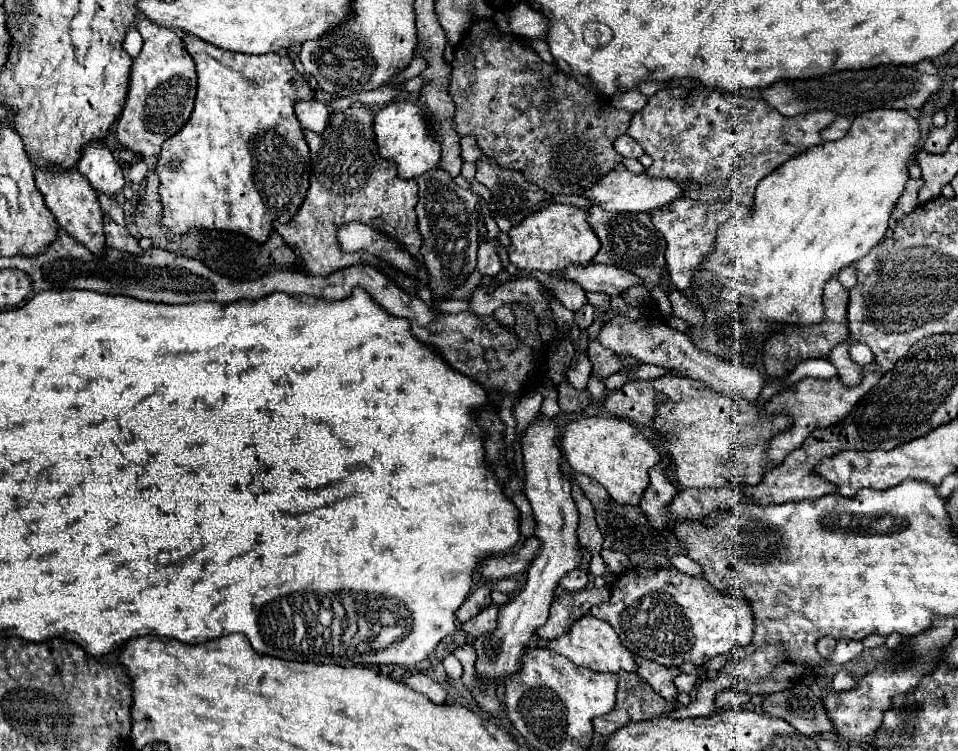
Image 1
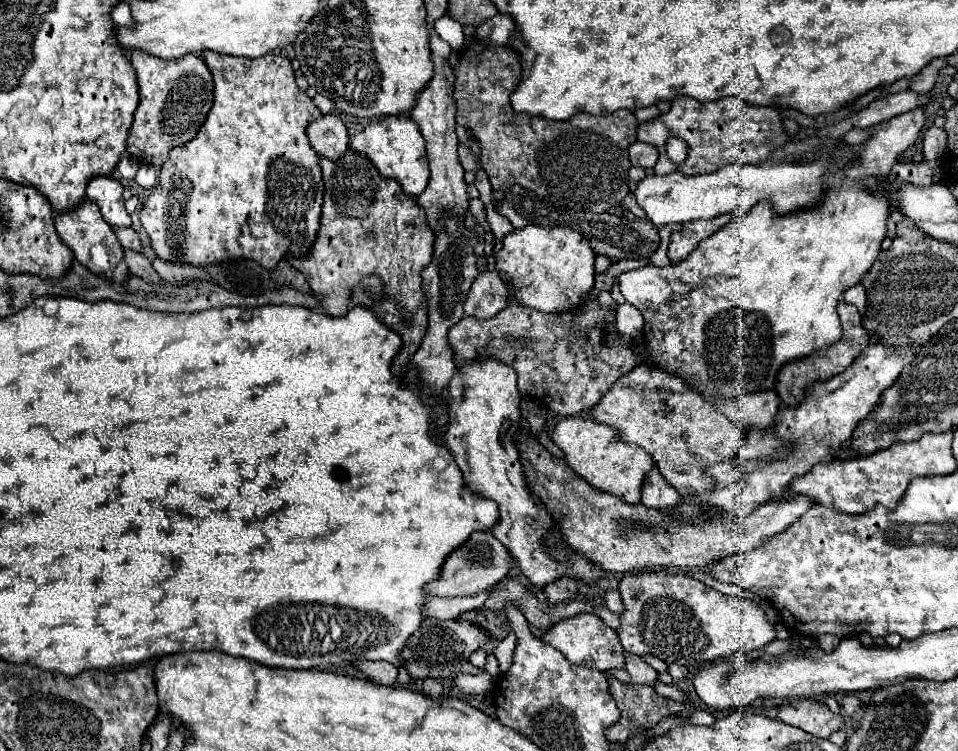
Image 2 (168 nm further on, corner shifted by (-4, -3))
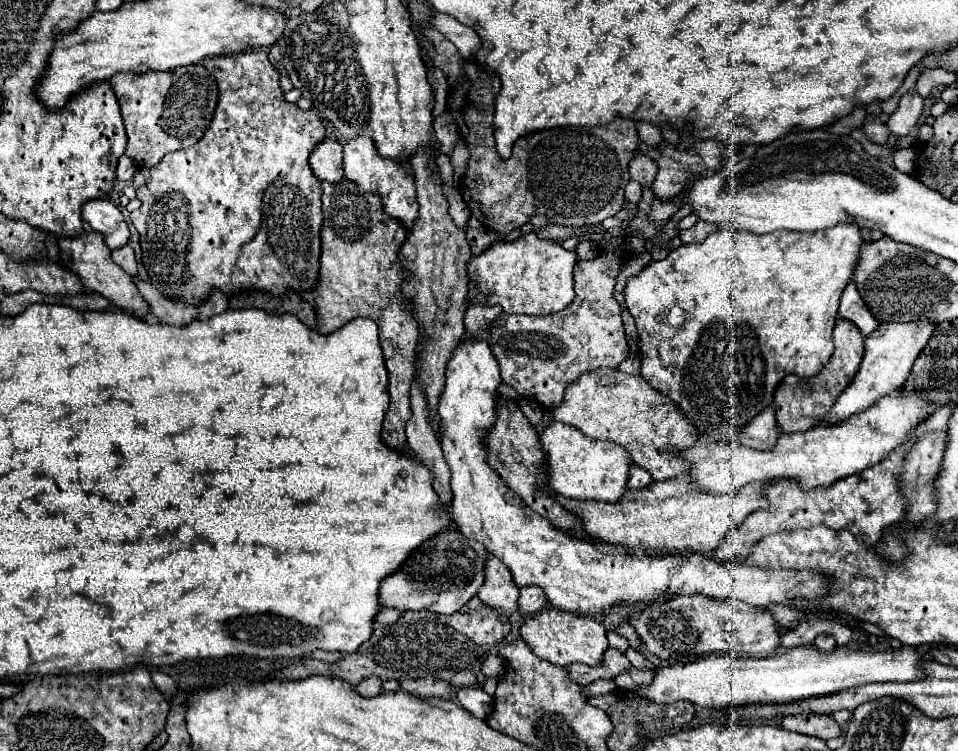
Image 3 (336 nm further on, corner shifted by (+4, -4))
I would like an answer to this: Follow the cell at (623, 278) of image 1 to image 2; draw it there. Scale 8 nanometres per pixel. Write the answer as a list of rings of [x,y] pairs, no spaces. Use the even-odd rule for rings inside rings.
[[[921,109],[877,123],[851,163],[835,175],[823,175],[823,199],[807,211],[775,215],[771,203],[757,203],[747,215],[737,215],[715,235],[699,243],[685,261],[667,267],[645,265],[621,273],[617,279],[619,291],[645,319],[643,331],[647,351],[655,365],[669,373],[677,373],[691,387],[701,383],[701,389],[713,397],[733,399],[753,391],[773,389],[775,375],[783,363],[811,355],[813,351],[839,341],[841,325],[835,305],[843,291],[859,283],[875,263],[887,235],[887,219],[891,211],[887,195],[873,195],[871,189],[863,185],[863,179],[871,175],[887,179],[899,155],[917,141],[923,123],[925,115]]]

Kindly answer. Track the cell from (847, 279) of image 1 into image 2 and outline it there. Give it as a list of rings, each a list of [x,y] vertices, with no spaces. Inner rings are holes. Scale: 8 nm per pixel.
[[[857,283],[857,285],[849,287],[849,289],[843,293],[843,301],[853,303],[853,305],[863,313],[863,311],[865,311],[865,289],[863,289],[863,285]]]

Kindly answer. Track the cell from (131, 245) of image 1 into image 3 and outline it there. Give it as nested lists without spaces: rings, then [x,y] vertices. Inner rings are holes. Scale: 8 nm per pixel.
[[[139,278],[135,280],[139,292],[143,292],[143,298],[149,302],[153,316],[169,326],[187,326],[191,322],[195,322],[195,318],[199,318],[197,308],[183,304],[183,302],[175,302],[165,298],[153,284],[149,282],[141,282]]]

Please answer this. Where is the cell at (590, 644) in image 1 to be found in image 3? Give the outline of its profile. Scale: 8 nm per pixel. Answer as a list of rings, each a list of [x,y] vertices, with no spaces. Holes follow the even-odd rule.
[[[547,608],[529,620],[519,628],[521,638],[527,642],[529,648],[535,650],[535,654],[551,664],[567,666],[573,662],[583,662],[587,666],[595,666],[603,660],[603,652],[607,650],[607,638],[605,638],[605,626],[601,622],[595,622],[587,616],[575,616],[563,610]]]

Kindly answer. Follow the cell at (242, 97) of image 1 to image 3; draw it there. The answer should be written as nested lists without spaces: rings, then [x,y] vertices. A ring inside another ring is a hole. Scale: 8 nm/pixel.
[[[251,50],[235,56],[217,56],[205,60],[203,66],[209,68],[209,72],[217,78],[219,84],[219,104],[209,130],[195,146],[165,154],[157,166],[149,168],[149,180],[141,188],[137,188],[137,198],[141,200],[141,208],[131,212],[131,222],[141,238],[141,250],[143,250],[141,260],[149,274],[149,282],[155,284],[155,288],[159,288],[159,292],[169,300],[187,302],[191,306],[203,304],[213,288],[221,290],[223,294],[237,294],[241,290],[261,290],[273,296],[285,296],[285,292],[289,290],[293,292],[311,290],[319,282],[319,256],[321,256],[319,230],[323,224],[323,214],[321,214],[321,182],[311,172],[309,154],[319,142],[323,142],[325,126],[313,110],[301,110],[283,98],[283,90],[279,86],[279,72],[271,66],[265,52]]]

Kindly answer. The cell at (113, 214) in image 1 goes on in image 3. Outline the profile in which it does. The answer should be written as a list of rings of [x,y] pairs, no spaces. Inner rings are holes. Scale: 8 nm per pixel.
[[[123,246],[119,250],[113,252],[113,260],[115,264],[119,264],[129,276],[137,276],[137,262],[135,262],[135,254],[133,254],[133,248],[131,246]]]

